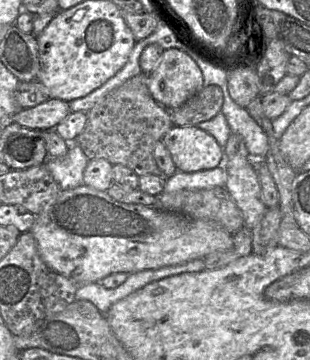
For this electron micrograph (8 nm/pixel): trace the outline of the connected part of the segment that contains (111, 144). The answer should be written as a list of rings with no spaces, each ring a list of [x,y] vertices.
[[[140,73],[99,99],[87,112],[87,123],[84,130],[76,137],[79,146],[89,160],[105,159],[112,165],[121,164],[134,171],[138,176],[153,174],[162,176],[153,151],[157,141],[174,126],[170,111],[157,103],[149,92],[147,79],[149,75]]]

